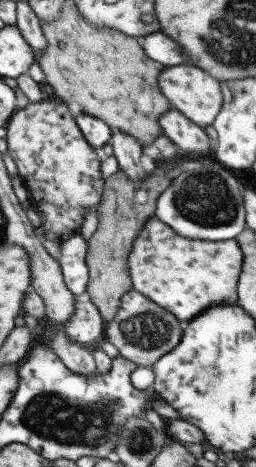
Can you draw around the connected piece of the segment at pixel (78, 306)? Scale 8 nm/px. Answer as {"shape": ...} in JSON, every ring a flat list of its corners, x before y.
{"shape":[[86,293,73,296,73,306,74,313,66,321,64,330,71,340,86,345,104,333,104,323,98,308,89,300]]}

